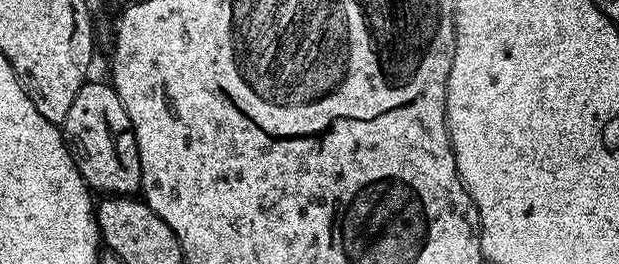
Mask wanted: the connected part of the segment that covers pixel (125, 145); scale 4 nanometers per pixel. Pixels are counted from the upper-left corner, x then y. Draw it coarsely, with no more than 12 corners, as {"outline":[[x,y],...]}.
{"outline":[[90,79],[64,122],[91,190],[134,195],[136,135],[113,84]]}

